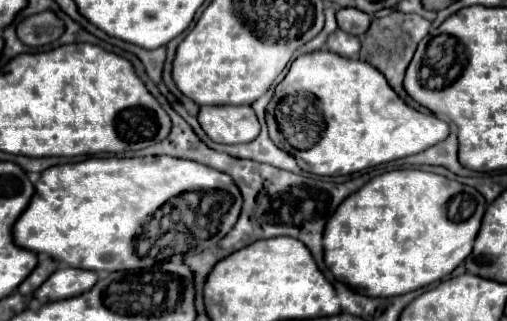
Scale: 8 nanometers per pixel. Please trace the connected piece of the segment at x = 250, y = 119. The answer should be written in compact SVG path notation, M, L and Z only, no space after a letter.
M250 106L200 108L198 122L208 138L218 144L246 144L260 132L258 118Z

